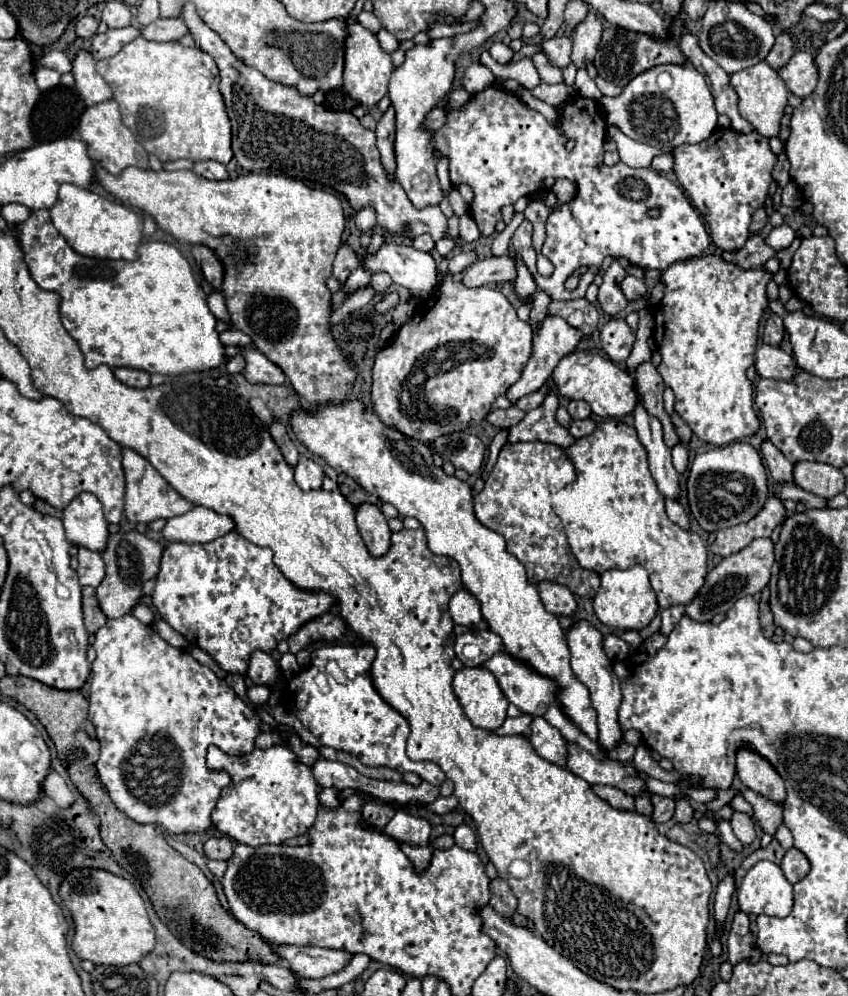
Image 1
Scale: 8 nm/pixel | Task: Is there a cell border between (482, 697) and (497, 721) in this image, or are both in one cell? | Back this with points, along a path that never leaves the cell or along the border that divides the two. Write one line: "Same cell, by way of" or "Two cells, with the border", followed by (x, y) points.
Same cell, by way of (496, 722)

